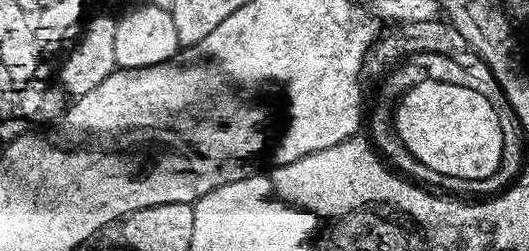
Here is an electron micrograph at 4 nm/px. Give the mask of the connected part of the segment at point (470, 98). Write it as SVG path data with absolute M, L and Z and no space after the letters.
M425 80L416 86L412 86L407 92L402 93L397 101L393 113L393 126L395 132L398 133L398 139L406 149L413 154L417 160L424 162L424 166L428 166L428 170L432 170L435 176L449 178L454 180L474 180L473 182L481 182L486 180L492 174L496 174L496 170L502 161L502 151L504 150L504 134L500 130L500 118L496 114L496 110L492 110L492 102L488 102L484 95L476 94L468 86L452 86L448 82L436 82L435 80Z

